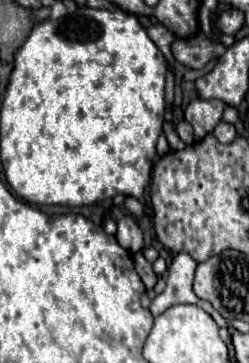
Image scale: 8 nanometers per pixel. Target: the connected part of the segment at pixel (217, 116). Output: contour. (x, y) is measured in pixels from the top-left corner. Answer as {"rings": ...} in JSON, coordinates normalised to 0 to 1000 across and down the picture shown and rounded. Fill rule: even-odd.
{"rings":[[[779,273],[739,306],[747,333],[779,350],[779,377],[811,383],[827,366],[843,366],[892,333],[900,300],[908,289],[892,278]]]}

